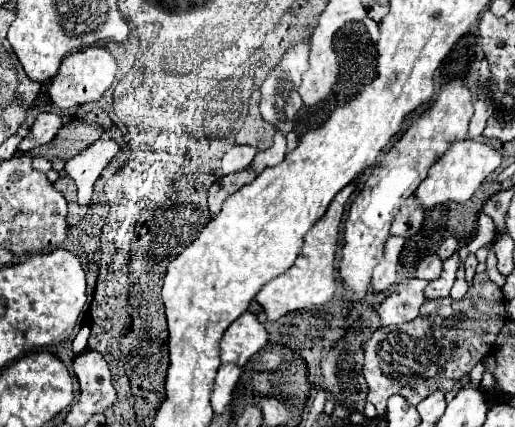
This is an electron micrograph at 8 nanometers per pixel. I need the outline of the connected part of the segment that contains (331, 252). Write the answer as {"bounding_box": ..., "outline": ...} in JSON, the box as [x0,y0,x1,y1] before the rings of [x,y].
{"bounding_box":[256,184,356,320],"outline":[[[348,184],[344,190],[338,192],[338,196],[332,200],[328,212],[312,226],[312,230],[304,238],[304,248],[302,248],[298,260],[294,262],[294,266],[288,272],[284,272],[282,276],[270,280],[256,294],[256,302],[264,308],[268,320],[278,320],[280,316],[284,316],[288,312],[302,310],[302,308],[308,308],[308,306],[326,304],[334,298],[334,294],[338,290],[338,282],[336,282],[338,230],[340,230],[340,222],[342,222],[342,216],[344,216],[344,206],[346,206],[350,194],[354,192],[354,188],[356,188],[356,184]]]}

